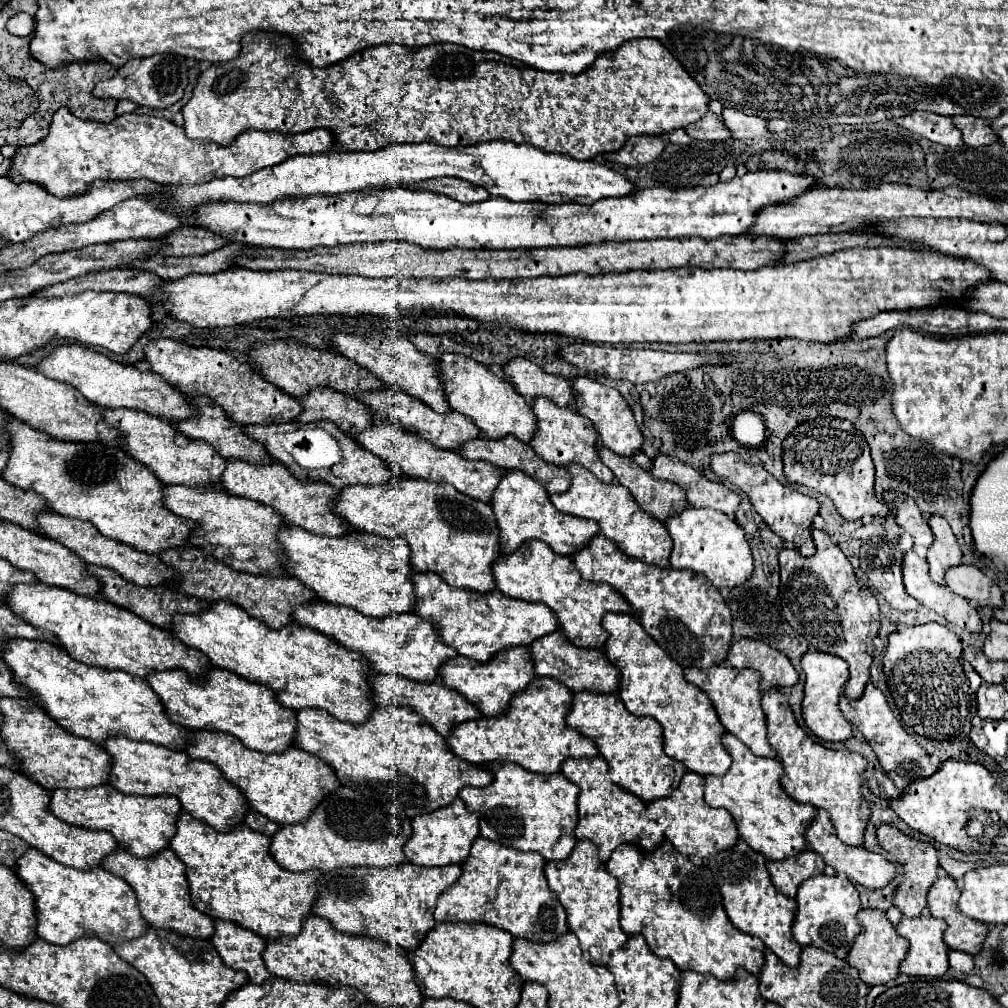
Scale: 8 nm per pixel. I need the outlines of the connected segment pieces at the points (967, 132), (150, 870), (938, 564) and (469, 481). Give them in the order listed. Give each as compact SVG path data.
M954 116L952 118L956 128L960 128L964 136L964 144L978 148L984 144L992 144L998 140L996 132L992 132L990 122L984 118L974 118L974 116Z
M170 848L162 850L158 856L148 858L148 860L136 858L126 850L116 850L112 856L108 856L102 862L102 868L118 878L124 878L132 886L132 890L138 896L142 916L154 928L172 930L188 938L204 938L204 940L212 938L214 920L194 908L190 900L190 886L186 880L186 866L184 862L178 860L178 856Z
M934 514L930 518L930 528L934 532L934 544L928 548L928 564L930 564L930 576L936 584L944 584L944 572L952 566L960 564L962 558L962 550L958 546L956 536L952 534L950 524Z
M376 424L364 430L362 434L358 434L356 440L362 448L370 450L380 460L400 468L402 474L408 478L422 478L428 482L446 482L446 484L452 484L458 492L464 492L466 496L472 496L476 500L484 500L486 504L492 498L492 488L496 488L496 484L500 482L500 476L504 476L504 470L496 468L494 464L480 462L480 460L466 460L458 452L436 448L428 440L400 428L398 424Z

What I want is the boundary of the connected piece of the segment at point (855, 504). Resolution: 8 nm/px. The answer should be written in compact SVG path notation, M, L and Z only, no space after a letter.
M816 418L800 424L784 440L784 474L790 482L804 484L834 500L846 520L862 516L888 516L890 510L878 502L874 492L874 462L860 430L848 420Z

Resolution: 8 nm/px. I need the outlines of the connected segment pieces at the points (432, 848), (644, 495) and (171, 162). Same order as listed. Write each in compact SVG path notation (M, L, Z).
M456 798L450 806L434 810L432 814L414 818L412 828L414 828L414 834L406 844L406 860L412 864L418 864L418 866L462 864L470 854L472 842L480 836L476 812L468 812L464 800L460 800L460 798Z
M600 448L600 460L616 474L616 480L626 486L632 496L636 498L636 502L650 514L654 514L660 522L664 522L668 516L678 516L684 508L688 508L688 500L684 496L684 490L672 482L664 482L664 480L656 480L650 472L642 470L632 458L626 456L616 456L614 452L608 452L608 448Z
M68 108L54 112L50 134L34 146L20 148L8 170L12 182L36 182L58 198L82 194L94 180L136 180L148 178L162 186L204 184L214 178L250 176L266 166L276 166L296 154L322 154L332 146L332 134L316 128L302 134L248 130L234 144L220 146L206 140L190 140L170 120L138 114L122 114L110 124L80 120Z

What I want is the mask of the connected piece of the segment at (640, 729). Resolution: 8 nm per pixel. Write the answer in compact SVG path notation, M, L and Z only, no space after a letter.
M574 694L574 704L566 716L566 722L570 728L594 740L600 754L610 766L614 782L644 802L670 796L678 788L682 776L688 772L682 762L664 754L660 724L650 716L630 714L618 694Z

